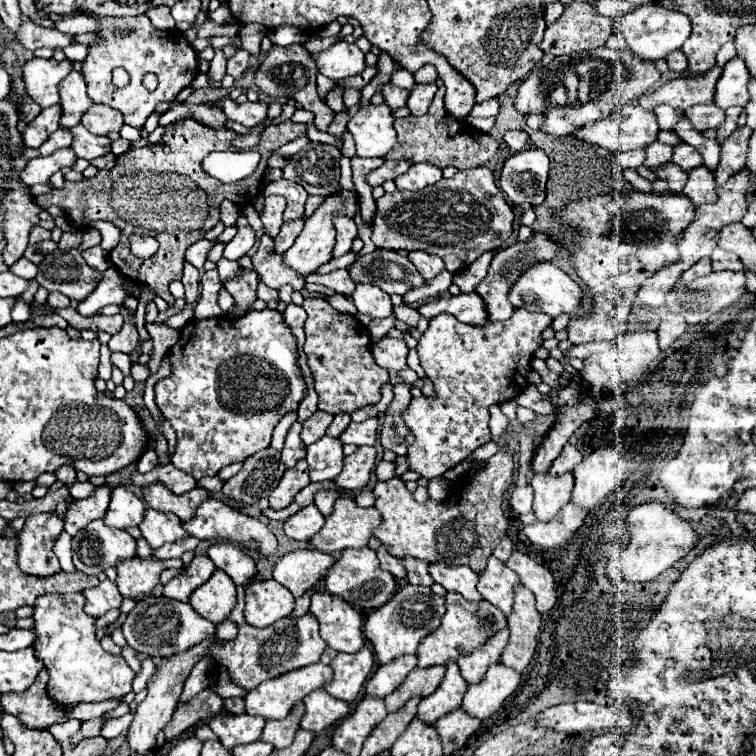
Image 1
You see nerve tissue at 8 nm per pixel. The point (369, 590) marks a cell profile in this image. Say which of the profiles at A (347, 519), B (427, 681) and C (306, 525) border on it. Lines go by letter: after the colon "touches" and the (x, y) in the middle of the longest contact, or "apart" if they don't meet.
A: touches (354, 548)
B: apart
C: apart

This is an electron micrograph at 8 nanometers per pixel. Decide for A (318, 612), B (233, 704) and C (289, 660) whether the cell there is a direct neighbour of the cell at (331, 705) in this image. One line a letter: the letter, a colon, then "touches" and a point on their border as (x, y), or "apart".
A: apart
B: apart
C: apart

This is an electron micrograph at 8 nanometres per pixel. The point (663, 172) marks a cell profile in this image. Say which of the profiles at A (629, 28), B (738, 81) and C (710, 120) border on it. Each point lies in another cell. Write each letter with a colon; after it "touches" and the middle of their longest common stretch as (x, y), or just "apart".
A: apart
B: apart
C: apart

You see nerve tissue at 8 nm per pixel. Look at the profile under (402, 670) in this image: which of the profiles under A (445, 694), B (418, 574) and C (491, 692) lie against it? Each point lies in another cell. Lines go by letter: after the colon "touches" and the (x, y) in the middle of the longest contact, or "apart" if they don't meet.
A: apart
B: apart
C: apart

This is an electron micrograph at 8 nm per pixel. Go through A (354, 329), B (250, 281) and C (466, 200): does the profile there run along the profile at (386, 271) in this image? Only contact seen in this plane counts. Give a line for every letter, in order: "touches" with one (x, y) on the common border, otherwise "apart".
A: apart
B: apart
C: touches (387, 249)

